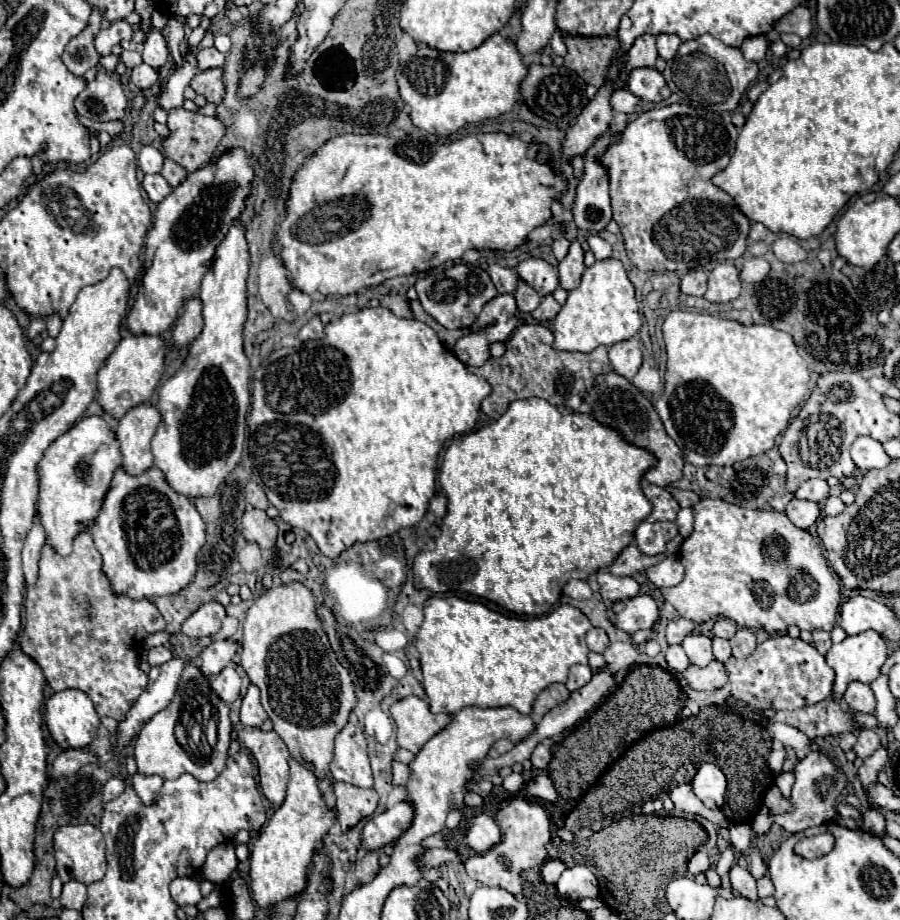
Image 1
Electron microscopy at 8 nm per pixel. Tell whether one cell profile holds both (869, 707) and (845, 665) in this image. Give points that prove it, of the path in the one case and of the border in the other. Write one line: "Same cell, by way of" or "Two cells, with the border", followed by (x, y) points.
Two cells, with the border (841, 698), (842, 694), (844, 694), (844, 692), (847, 690), (847, 685), (851, 683), (851, 681), (860, 681), (861, 683), (870, 684)

